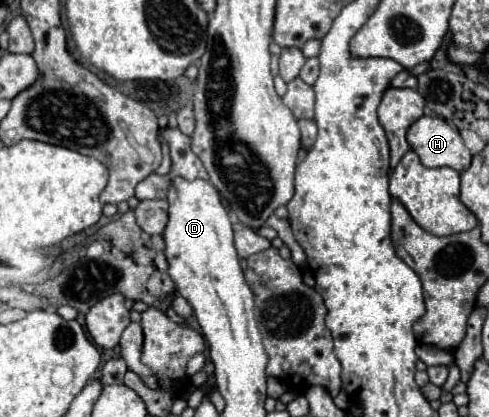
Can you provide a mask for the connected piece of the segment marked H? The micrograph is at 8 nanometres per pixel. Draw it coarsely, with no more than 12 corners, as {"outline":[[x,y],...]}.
{"outline":[[423,116],[407,142],[423,166],[467,170],[471,152],[459,130]]}

